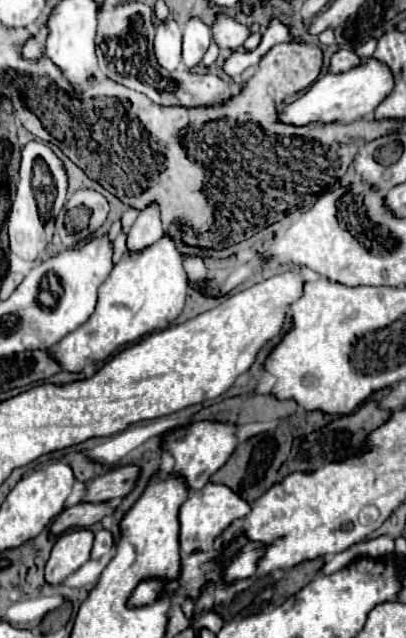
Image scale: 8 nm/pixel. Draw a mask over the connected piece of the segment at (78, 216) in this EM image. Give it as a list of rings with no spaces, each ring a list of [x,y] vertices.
[[[75,206],[75,208],[67,210],[67,214],[63,216],[63,222],[65,222],[67,232],[73,234],[71,228],[77,228],[77,230],[85,228],[85,226],[89,224],[89,218],[91,218],[91,210],[87,210],[87,208],[83,208],[83,206]]]

